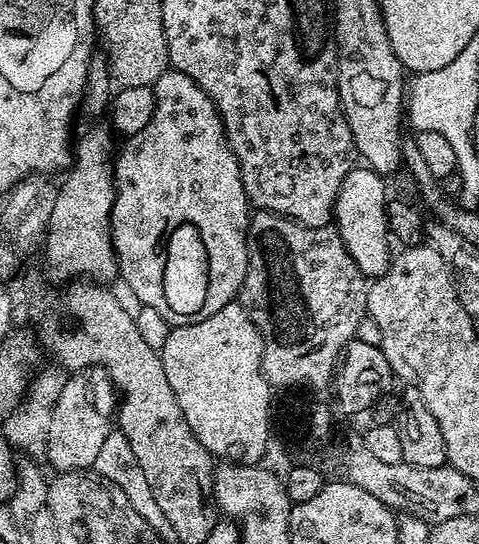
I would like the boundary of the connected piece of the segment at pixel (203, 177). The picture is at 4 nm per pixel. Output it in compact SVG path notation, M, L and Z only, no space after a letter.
M167 70L158 77L158 81L152 87L156 98L154 105L154 117L150 117L150 125L142 129L142 133L134 133L123 140L122 146L117 150L114 166L116 168L116 200L112 206L112 244L116 250L118 275L130 290L136 294L136 303L155 309L162 313L166 321L173 327L182 325L194 325L198 321L206 321L206 317L214 317L218 309L233 302L239 296L240 286L246 277L246 265L248 264L248 220L250 218L250 204L246 197L246 189L242 185L242 177L238 169L236 154L228 145L228 139L224 136L224 123L220 119L218 109L214 101L195 83L186 73Z

